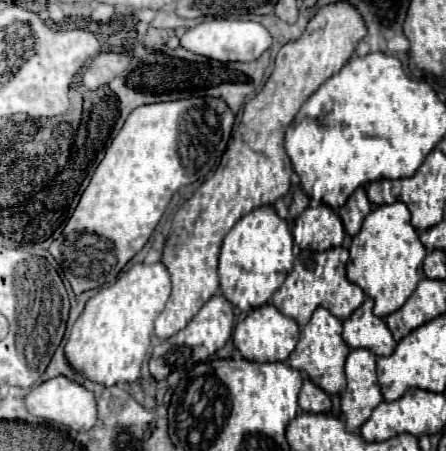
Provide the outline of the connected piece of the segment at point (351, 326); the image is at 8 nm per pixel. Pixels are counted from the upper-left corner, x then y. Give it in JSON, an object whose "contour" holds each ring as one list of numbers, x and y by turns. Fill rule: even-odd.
{"contour":[[368,297,346,321,342,339,350,349,368,349,374,355,390,355,396,347,386,323,372,313,374,301]]}

